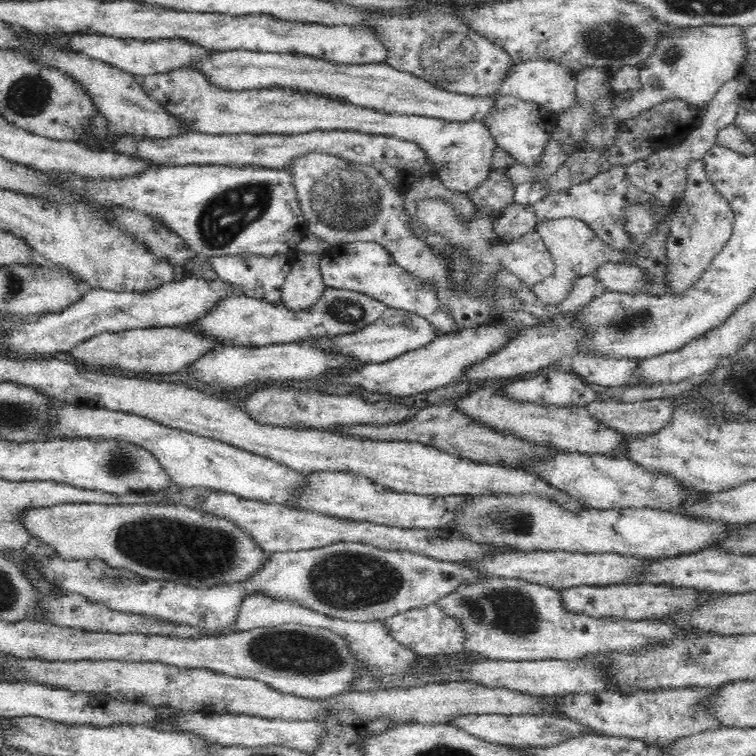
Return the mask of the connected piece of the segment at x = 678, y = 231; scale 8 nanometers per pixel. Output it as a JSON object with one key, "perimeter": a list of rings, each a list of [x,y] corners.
{"perimeter":[[[703,158],[688,162],[688,166],[686,166],[686,178],[688,190],[685,191],[685,195],[680,200],[680,203],[670,211],[671,221],[669,222],[670,232],[667,240],[667,255],[670,257],[668,259],[668,277],[672,280],[672,293],[685,292],[690,285],[695,284],[701,278],[701,274],[709,266],[712,258],[730,240],[735,221],[735,214],[729,200],[723,194],[720,194],[720,191],[714,186],[711,178],[707,175]]]}

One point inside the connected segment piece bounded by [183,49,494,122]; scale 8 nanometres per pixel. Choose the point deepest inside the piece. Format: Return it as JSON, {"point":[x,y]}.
{"point":[379,86]}

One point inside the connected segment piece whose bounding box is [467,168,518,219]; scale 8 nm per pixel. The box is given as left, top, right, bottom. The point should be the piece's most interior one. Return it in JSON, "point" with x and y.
{"point":[497,191]}

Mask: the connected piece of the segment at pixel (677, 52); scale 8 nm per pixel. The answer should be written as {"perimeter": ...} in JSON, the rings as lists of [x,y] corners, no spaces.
{"perimeter":[[[704,25],[683,28],[682,32],[676,30],[656,44],[655,54],[647,60],[646,67],[639,68],[639,82],[642,84],[642,88],[637,93],[615,93],[617,97],[613,115],[616,120],[628,121],[637,117],[643,110],[652,108],[654,104],[660,104],[670,99],[684,101],[691,108],[704,109],[718,94],[720,88],[737,76],[740,62],[745,60],[746,55],[747,52],[741,42],[740,27]]]}

